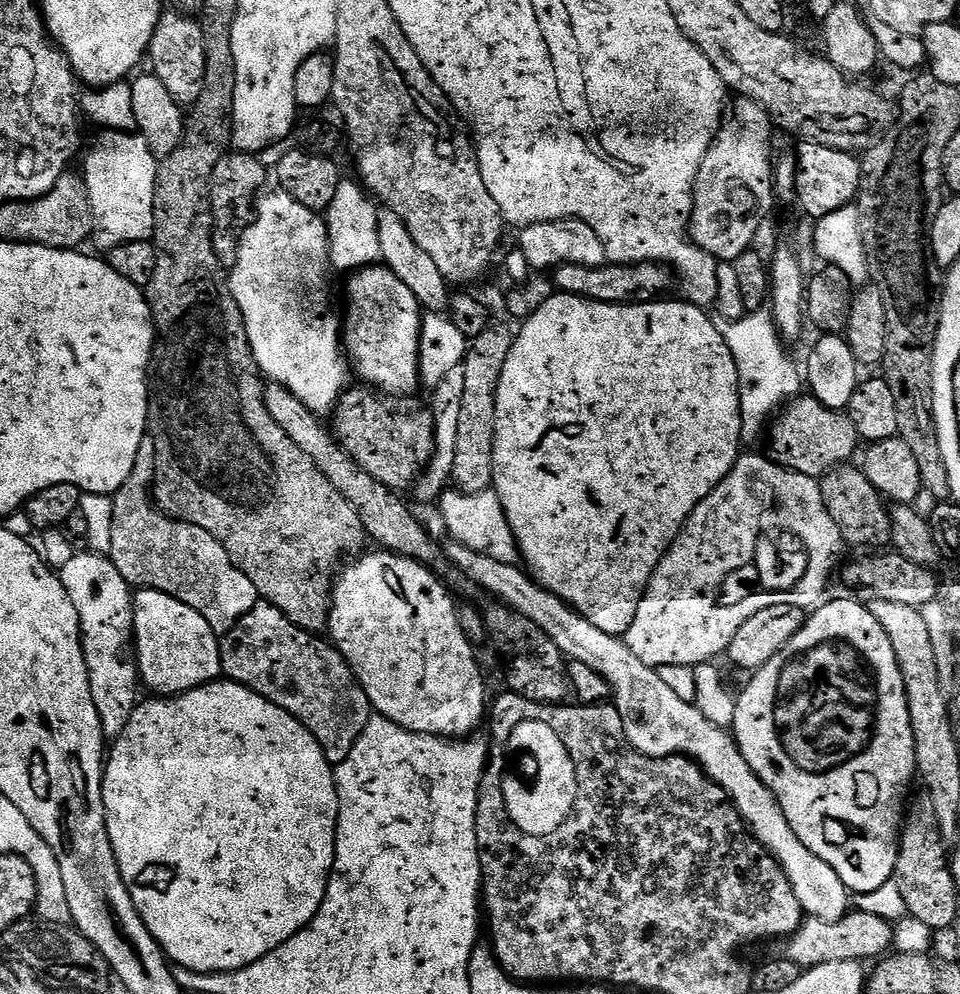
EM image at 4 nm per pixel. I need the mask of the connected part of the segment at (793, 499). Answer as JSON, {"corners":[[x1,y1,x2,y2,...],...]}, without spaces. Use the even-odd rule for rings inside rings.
{"corners":[[741,454,726,479,692,511,692,517,645,586,644,598,632,623,631,635,640,636,640,640,631,641,634,654,657,669,659,678,678,698,694,703,694,666,715,661,715,656,723,657,730,642,734,642,734,634,758,610,783,604,815,610,825,603,828,579,836,563,837,568,841,563,840,548,840,531,834,518,830,518,822,502,820,485,813,477,791,472,764,454],[770,504,776,522,788,522,788,528,806,540,814,560,806,582,796,592,754,598,754,556,758,554,758,538,768,530,762,514,770,514]]}

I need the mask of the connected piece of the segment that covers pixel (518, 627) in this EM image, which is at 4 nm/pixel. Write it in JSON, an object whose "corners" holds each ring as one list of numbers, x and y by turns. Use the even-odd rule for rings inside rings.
{"corners":[[492,602,482,613,487,635,496,643,497,650,505,656,507,687,522,698,539,704,563,705,567,701,564,699,571,697,573,691,568,677,569,661,558,650,558,646,554,646,554,642,550,642,550,638,546,638,546,634,542,634,542,630,538,630,534,622,530,622,530,618,518,614,506,604]]}

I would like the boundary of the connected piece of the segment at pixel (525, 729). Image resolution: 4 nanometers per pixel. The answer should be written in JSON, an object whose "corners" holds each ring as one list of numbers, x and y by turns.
{"corners":[[523,720,517,721,515,727,507,735,506,740,508,740,506,744,506,748,508,750,508,770,506,774,501,775,501,801,502,806,507,816,507,819,511,822,513,826,515,826,522,833,530,834,531,836,536,837,544,837,549,836,550,834,557,832,564,825,565,821,568,820,569,816,571,816,573,809,576,806,576,798,577,798,577,786,579,784,579,780,577,778,576,767,573,764,573,760,570,758,569,751,566,750,565,744,562,742,560,738,558,738,558,734,556,734,551,726,548,723,538,722,537,720]]}

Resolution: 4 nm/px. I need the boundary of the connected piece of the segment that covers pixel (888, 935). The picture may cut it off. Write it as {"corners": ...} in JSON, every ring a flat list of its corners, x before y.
{"corners":[[852,910,838,922,805,919,798,931,787,937,785,944,788,945,782,950,782,956,796,963,802,970,822,966,826,962,869,962,868,960,875,961,883,957,893,947,894,928,889,921,878,918,878,914]]}

